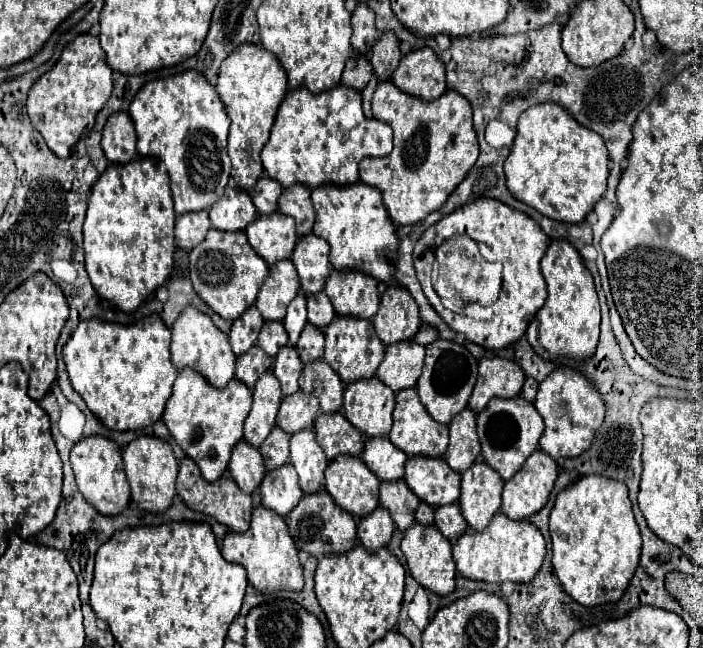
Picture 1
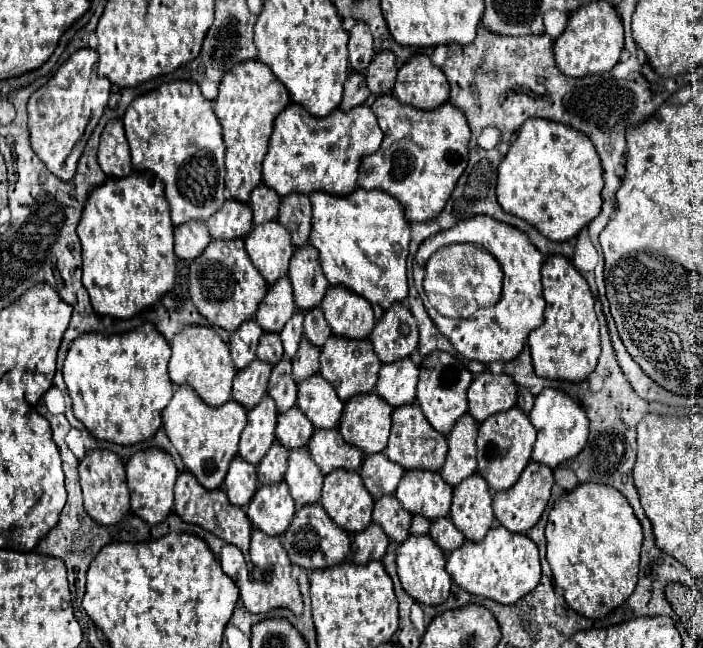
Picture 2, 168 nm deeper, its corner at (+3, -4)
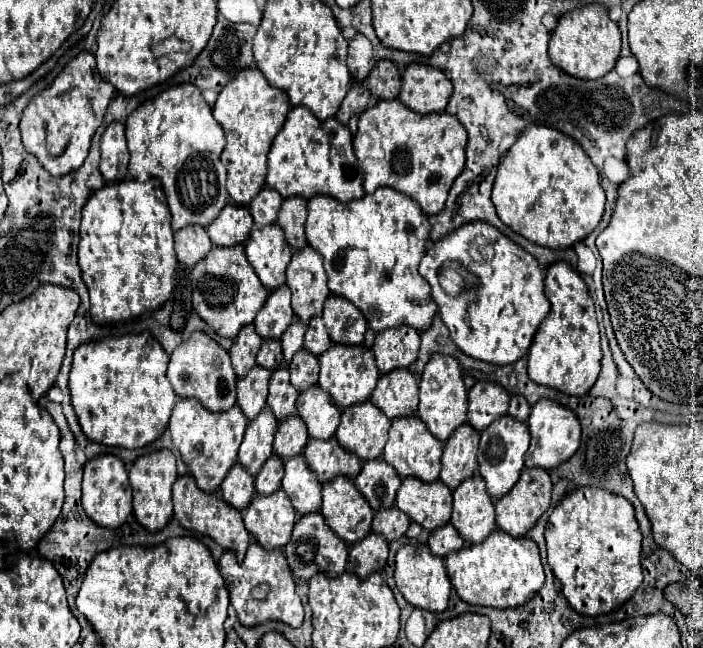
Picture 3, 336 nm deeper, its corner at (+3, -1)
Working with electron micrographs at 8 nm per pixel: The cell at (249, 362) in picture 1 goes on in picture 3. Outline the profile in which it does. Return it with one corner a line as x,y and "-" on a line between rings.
256,364
246,376
238,378
236,382
236,392
238,392
236,404
242,408
248,420
254,420
254,416
258,416
258,412
266,406
270,374
272,374
270,370

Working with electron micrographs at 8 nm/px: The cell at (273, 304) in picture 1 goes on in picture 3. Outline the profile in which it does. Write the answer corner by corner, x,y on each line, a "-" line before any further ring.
284,284
280,288
276,288
268,300
264,302
262,310
258,312
256,320
254,320
254,326
256,326
256,332
262,336
262,338
280,338
282,332
292,324
294,320
294,310
292,310
292,304
290,304
290,288

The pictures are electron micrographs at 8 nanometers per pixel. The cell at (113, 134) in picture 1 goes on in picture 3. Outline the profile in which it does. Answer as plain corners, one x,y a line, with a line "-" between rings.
112,122
100,142
100,172
106,182
122,182
128,174
128,160
130,152
126,146
126,136
124,136
124,124
122,122

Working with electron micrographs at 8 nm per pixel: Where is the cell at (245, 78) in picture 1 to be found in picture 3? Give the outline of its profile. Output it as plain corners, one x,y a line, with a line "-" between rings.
244,68
238,72
218,94
212,108
214,118
224,128
226,146
222,152
222,164
228,172
228,194
240,206
248,206
250,200
260,192
266,178
266,154
278,130
284,124
290,100
286,92
268,84
258,68

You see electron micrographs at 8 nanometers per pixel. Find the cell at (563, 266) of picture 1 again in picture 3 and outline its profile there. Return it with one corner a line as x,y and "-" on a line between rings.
554,262
550,268
546,268
544,286
546,298
550,300
550,312
538,326
530,344
528,376
536,384
544,384
572,396
586,396
598,378
602,358
600,330
588,286
566,262

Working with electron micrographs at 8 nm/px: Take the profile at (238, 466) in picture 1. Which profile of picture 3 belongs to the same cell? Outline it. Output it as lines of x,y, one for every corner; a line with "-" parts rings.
234,464
230,468
230,472
226,474
220,490
222,490
222,498
230,506
242,510
242,508
246,508
246,504
250,504
252,496
256,494
254,476
242,464

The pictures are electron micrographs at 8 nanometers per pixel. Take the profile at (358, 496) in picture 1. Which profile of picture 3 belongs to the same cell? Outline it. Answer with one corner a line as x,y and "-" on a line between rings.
336,476
322,484
322,514
326,524
348,544
354,544
370,532
374,510
358,492
350,478

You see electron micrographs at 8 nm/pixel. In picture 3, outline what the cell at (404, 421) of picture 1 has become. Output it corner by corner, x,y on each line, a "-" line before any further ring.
410,414
402,418
394,418
390,432
388,432
388,442
384,448
384,460
394,466
402,478
414,476
424,482
432,482
440,474
440,458
442,458
442,448
444,444
430,434
426,424
420,420
420,416

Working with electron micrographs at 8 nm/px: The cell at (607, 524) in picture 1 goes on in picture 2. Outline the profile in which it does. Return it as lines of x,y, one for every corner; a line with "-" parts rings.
582,483
552,507
546,525
546,557
556,587
580,615
602,619
634,591
640,565
642,525
626,497
598,483

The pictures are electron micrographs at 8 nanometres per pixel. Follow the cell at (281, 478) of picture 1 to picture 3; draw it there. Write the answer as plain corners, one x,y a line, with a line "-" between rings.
284,490
270,496
256,494
246,508
244,526
264,548
282,548
290,540
296,510

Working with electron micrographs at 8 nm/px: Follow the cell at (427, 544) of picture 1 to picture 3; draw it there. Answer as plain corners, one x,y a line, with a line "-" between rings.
404,544
396,552
394,578
396,578
398,590
412,606
430,610
430,612
442,612
448,606
452,584
446,574
446,568
444,568
444,558
432,556
432,552
426,544

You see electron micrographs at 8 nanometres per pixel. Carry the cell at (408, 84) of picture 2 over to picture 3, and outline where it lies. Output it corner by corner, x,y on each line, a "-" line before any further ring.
418,62
410,64
404,70
398,98
410,110
418,114
440,112
446,108
450,96
452,96
452,82
442,70

